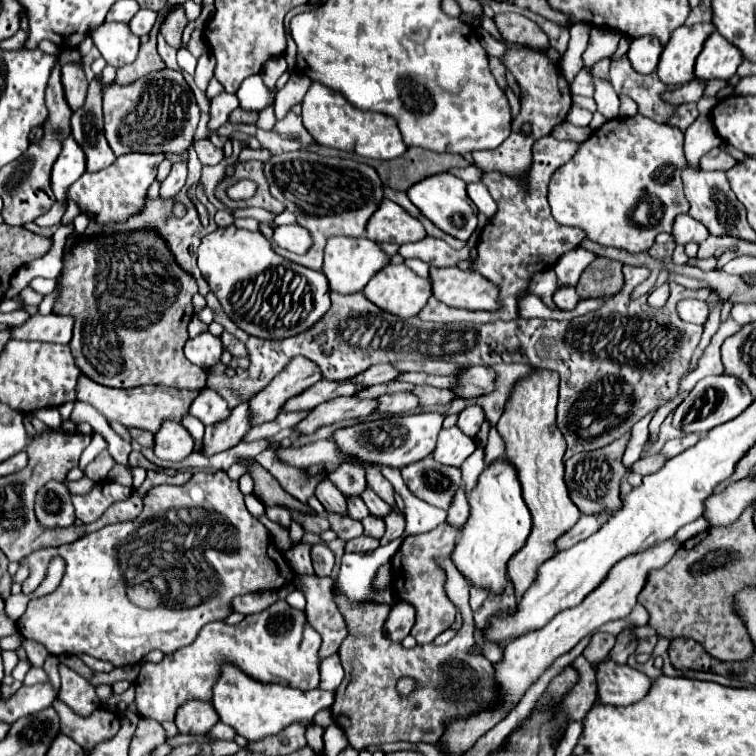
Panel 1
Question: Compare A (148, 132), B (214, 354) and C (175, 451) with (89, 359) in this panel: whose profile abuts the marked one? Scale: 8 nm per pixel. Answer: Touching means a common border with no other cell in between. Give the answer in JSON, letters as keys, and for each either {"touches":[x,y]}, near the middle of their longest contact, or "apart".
{"A":"apart","B":{"touches":[187,358]},"C":"apart"}

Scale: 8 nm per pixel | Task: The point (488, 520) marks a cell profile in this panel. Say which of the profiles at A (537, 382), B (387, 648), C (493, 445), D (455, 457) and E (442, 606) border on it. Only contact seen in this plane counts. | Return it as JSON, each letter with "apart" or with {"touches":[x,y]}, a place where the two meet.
{"A":{"touches":[527,508]},"B":{"touches":[460,572]},"C":{"touches":[495,460]},"D":"apart","E":{"touches":[457,542]}}

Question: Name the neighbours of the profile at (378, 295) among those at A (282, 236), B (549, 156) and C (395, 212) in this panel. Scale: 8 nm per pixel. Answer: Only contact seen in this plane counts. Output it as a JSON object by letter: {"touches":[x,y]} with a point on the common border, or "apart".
{"A":"apart","B":{"touches":[424,306]},"C":"apart"}

